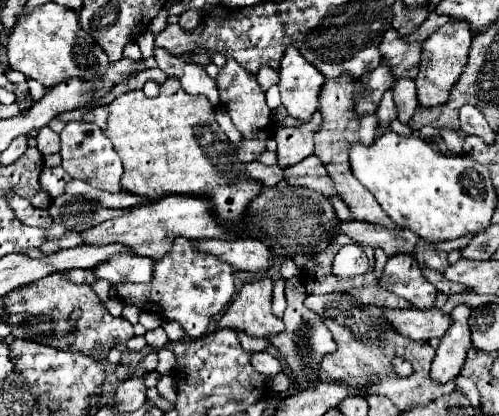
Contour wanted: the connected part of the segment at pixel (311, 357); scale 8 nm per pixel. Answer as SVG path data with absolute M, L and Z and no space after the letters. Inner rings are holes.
M285 286L285 296L287 296L287 310L283 314L285 330L281 334L269 336L267 340L285 356L291 368L291 382L301 388L311 388L319 382L317 372L321 358L329 352L335 352L335 342L331 338L331 332L323 326L323 320L303 306L305 290L301 286Z

